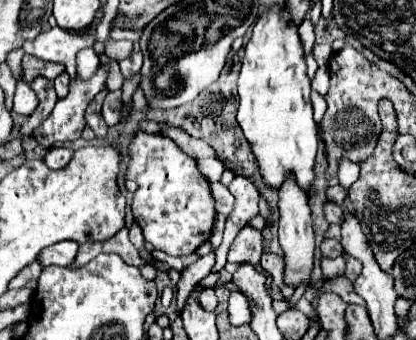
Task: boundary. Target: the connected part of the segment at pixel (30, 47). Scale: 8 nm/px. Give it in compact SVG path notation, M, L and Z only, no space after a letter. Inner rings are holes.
M52 27L48 33L40 33L34 41L24 43L24 51L50 63L62 63L70 79L76 77L76 53L84 47L92 47L96 31L68 33L60 27Z

